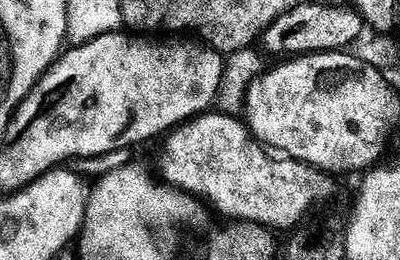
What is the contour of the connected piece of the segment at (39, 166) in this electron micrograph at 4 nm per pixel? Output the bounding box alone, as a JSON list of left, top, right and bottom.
[30,33,226,175]

